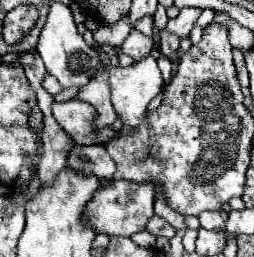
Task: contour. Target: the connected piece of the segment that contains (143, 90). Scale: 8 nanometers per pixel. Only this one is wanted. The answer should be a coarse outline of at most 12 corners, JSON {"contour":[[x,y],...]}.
{"contour":[[152,55],[108,67],[112,105],[140,127],[164,81]]}

